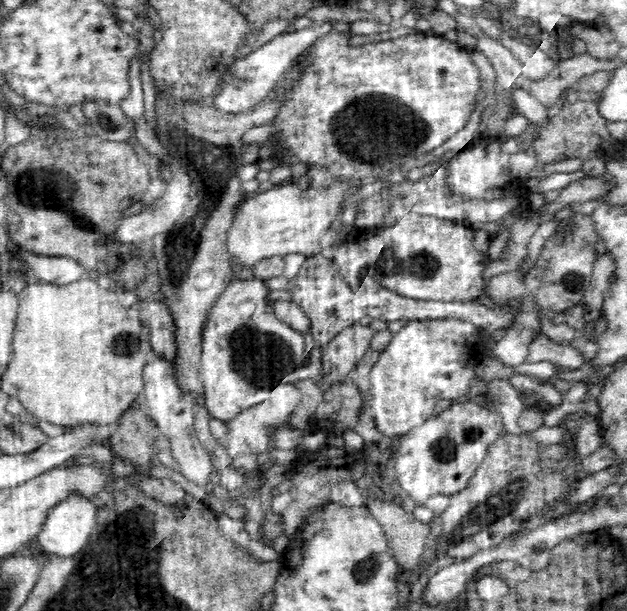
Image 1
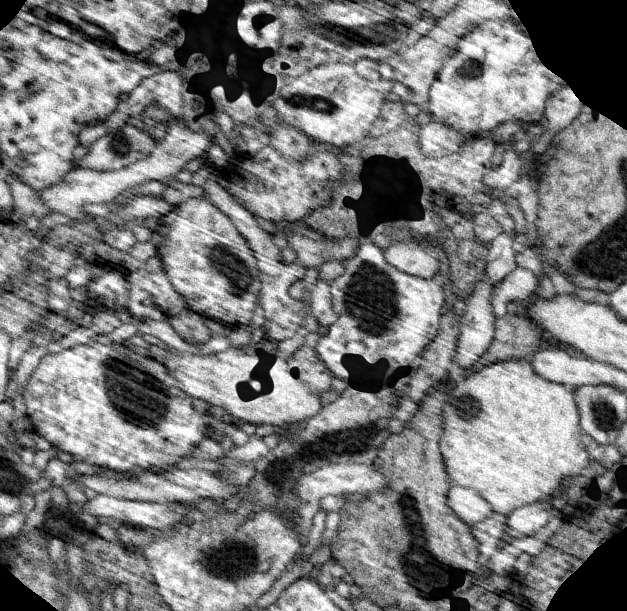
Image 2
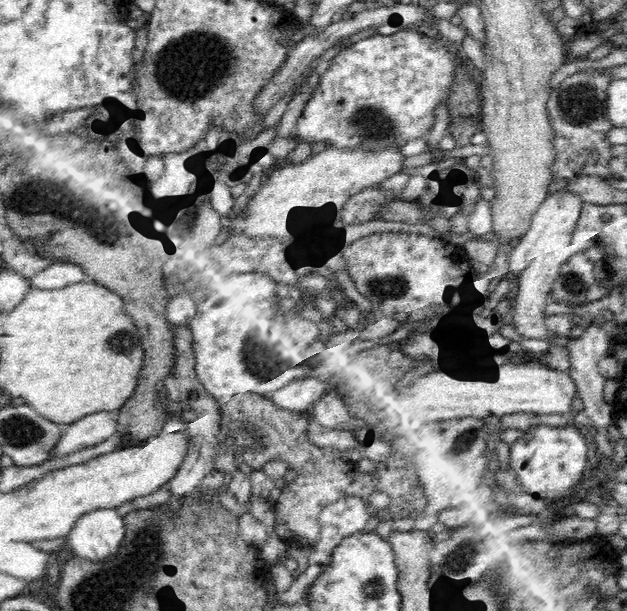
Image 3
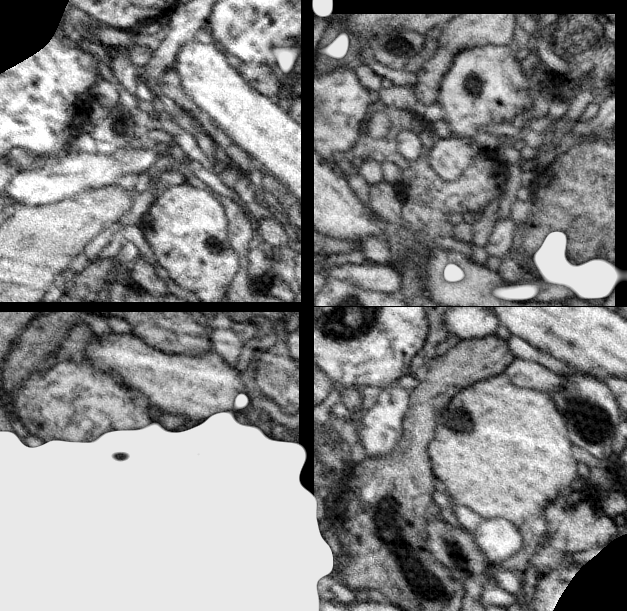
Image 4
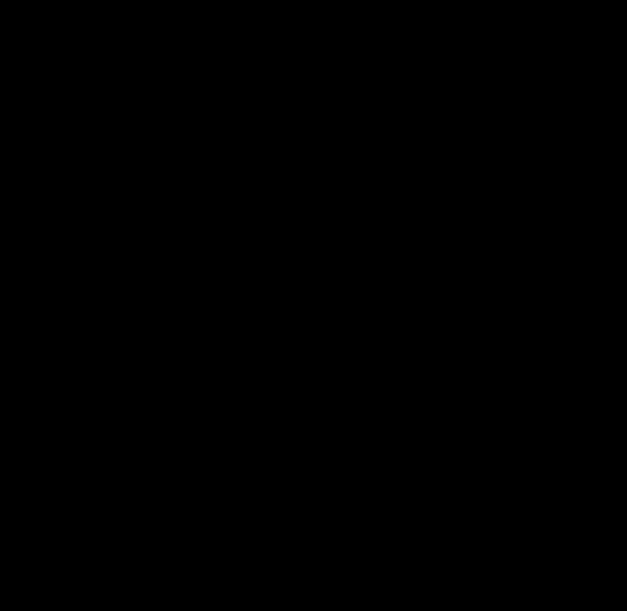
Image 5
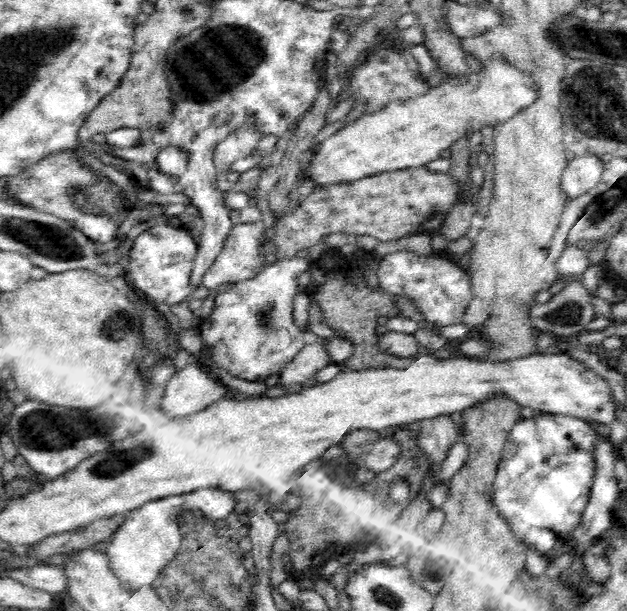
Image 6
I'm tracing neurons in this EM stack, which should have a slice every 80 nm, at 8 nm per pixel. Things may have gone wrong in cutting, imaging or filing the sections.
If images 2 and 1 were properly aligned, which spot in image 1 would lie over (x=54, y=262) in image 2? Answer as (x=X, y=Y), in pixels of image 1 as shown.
(x=542, y=154)

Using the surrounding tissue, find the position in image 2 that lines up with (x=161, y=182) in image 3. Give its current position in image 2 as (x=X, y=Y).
(x=326, y=490)

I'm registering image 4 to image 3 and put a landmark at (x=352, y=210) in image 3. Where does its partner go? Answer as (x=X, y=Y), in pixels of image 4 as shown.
(x=188, y=341)

